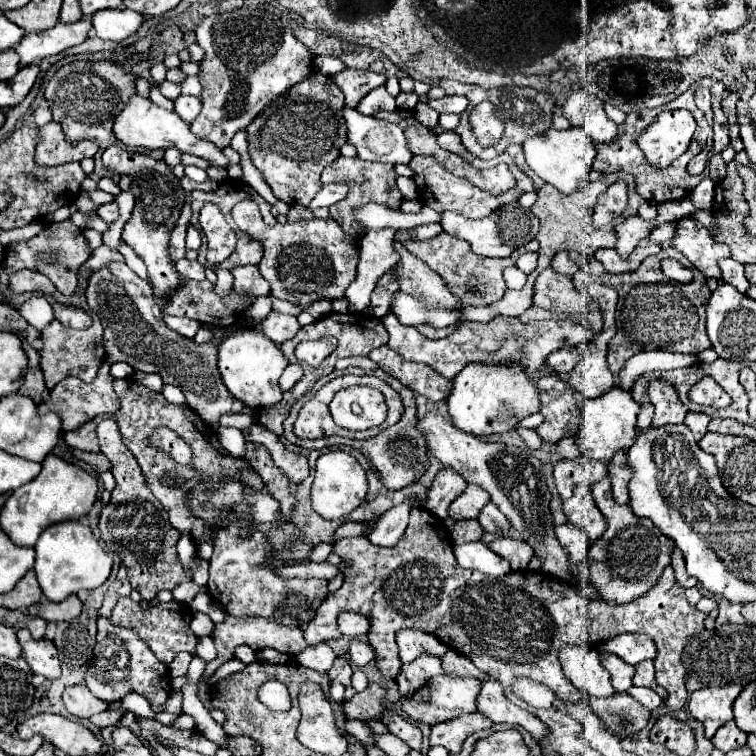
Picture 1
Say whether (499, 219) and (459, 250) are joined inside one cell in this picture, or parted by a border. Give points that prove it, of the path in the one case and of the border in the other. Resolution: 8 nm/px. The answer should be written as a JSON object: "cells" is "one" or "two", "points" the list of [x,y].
{"cells":"two","points":[[443,231],[446,234],[450,234],[450,236],[465,240],[470,244],[474,254],[478,254],[478,256],[507,258],[518,250]]}

